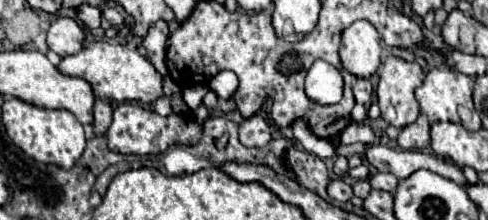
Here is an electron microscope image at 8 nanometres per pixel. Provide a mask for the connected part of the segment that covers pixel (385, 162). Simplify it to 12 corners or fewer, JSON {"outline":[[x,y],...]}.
{"outline":[[371,146],[365,160],[399,180],[425,168],[469,186],[459,166],[445,158]]}

